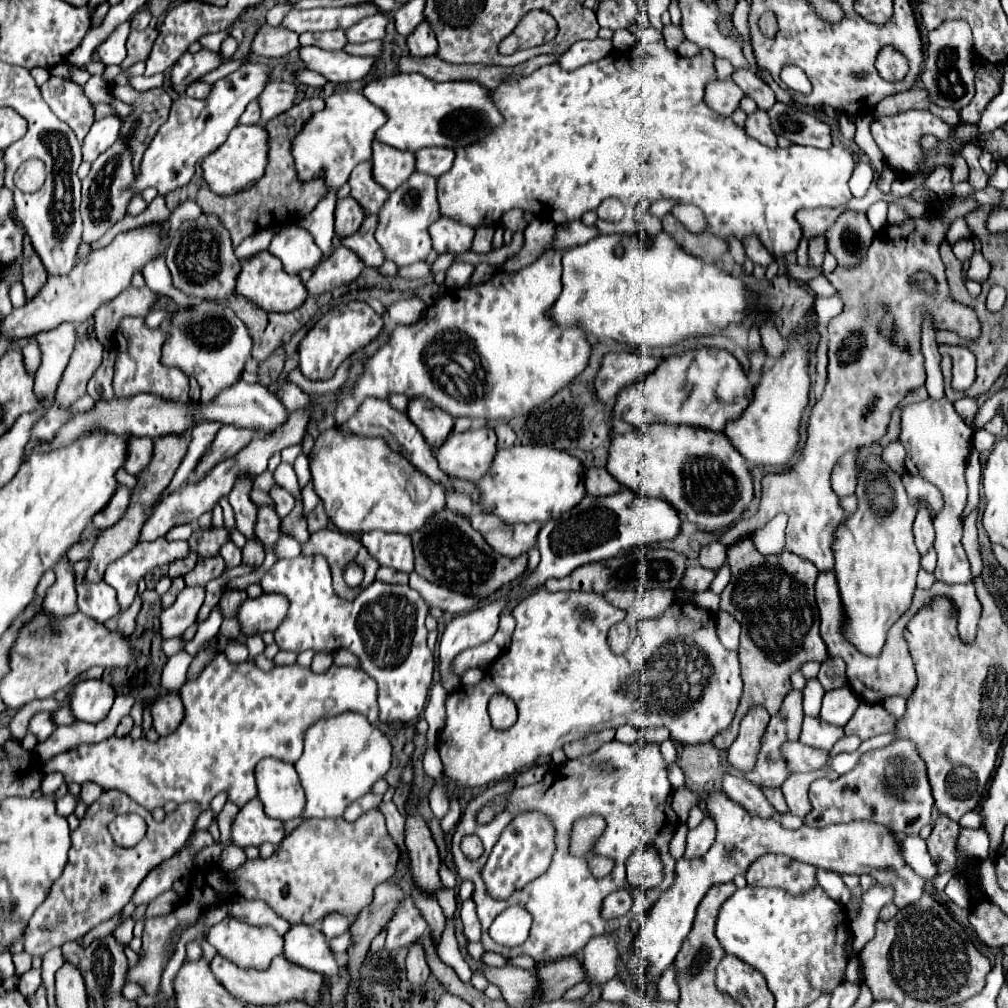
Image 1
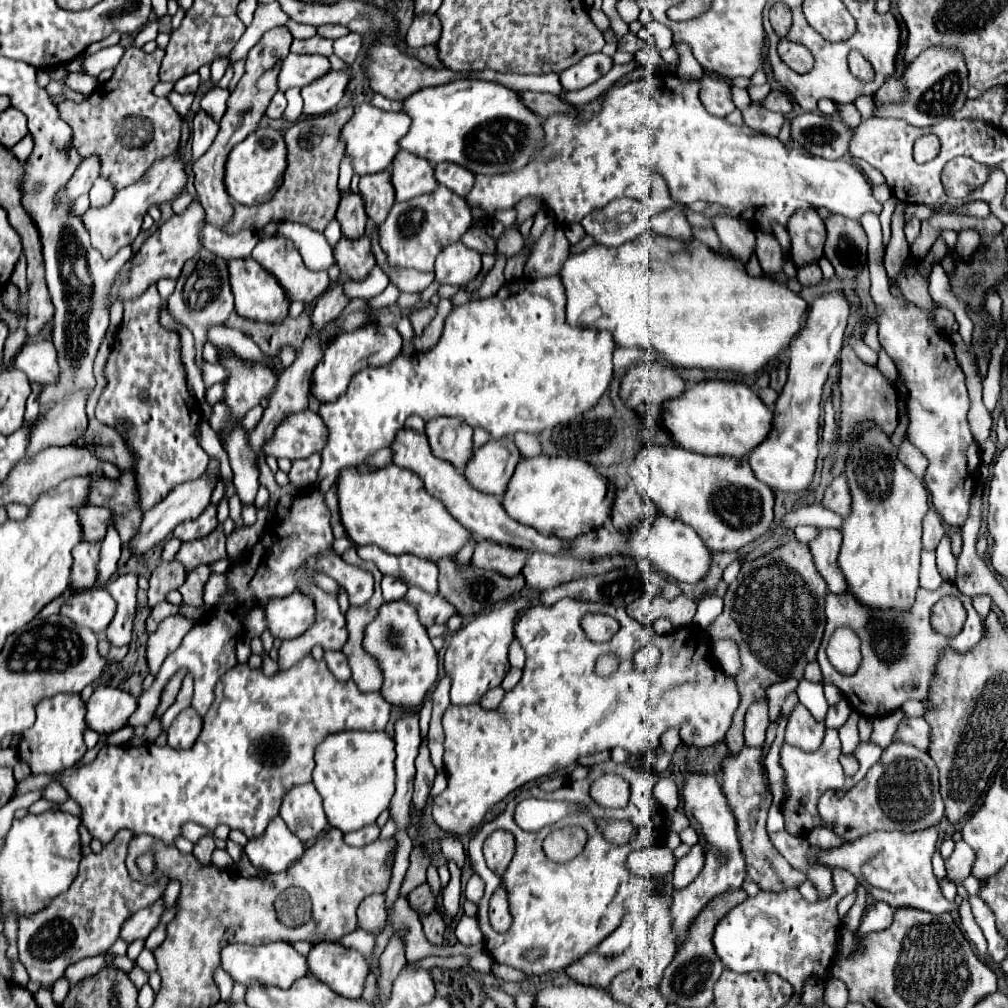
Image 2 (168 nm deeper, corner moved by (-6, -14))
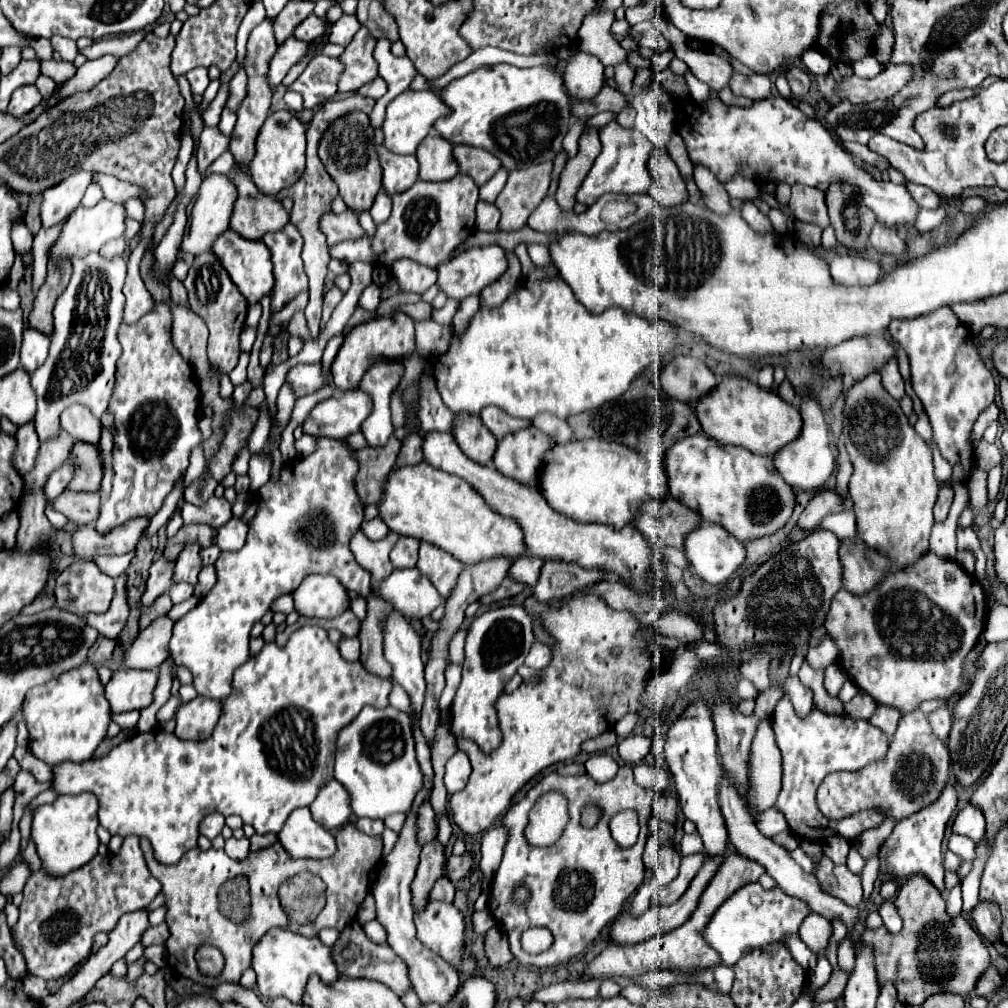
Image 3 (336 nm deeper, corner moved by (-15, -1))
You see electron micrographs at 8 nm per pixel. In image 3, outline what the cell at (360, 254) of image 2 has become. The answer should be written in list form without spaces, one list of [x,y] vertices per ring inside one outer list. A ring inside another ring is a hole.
[[[346,210],[342,214],[324,214],[324,218],[320,218],[320,230],[326,234],[328,246],[340,244],[350,238],[360,238],[364,234],[364,230],[358,224],[358,216],[352,210]]]

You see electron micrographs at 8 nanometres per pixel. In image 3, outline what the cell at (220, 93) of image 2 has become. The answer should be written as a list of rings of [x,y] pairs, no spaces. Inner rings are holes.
[[[222,86],[222,88],[218,90],[218,96],[214,98],[214,102],[212,102],[212,104],[206,108],[206,112],[202,114],[206,126],[218,126],[226,98],[228,98],[228,86]]]

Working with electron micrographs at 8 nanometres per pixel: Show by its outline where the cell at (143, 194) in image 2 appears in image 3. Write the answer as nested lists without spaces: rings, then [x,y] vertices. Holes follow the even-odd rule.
[[[102,200],[92,208],[84,208],[78,206],[72,216],[68,218],[68,222],[62,226],[60,236],[56,238],[56,242],[50,246],[48,250],[48,260],[52,260],[56,266],[62,260],[72,260],[72,258],[84,258],[90,252],[98,252],[108,240],[120,238],[124,234],[124,220],[126,220],[126,212],[122,204],[114,204],[110,200]]]

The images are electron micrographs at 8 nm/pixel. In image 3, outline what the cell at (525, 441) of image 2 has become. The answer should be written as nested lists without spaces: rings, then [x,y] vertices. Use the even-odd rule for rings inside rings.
[[[538,414],[532,422],[534,422],[534,426],[540,428],[544,434],[556,438],[556,442],[560,442],[560,444],[566,444],[566,442],[570,442],[570,440],[574,438],[572,428],[568,426],[568,422],[556,418],[554,414]]]

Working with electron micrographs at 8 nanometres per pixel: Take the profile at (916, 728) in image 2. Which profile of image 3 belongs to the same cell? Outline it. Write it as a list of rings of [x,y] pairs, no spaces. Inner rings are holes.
[[[940,708],[936,712],[930,714],[930,726],[936,732],[936,736],[946,742],[948,734],[950,734],[950,726],[952,726],[952,712],[948,708]]]

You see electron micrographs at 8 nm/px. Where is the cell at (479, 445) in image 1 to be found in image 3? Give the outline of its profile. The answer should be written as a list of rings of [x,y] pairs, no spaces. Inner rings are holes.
[[[534,426],[512,432],[498,442],[494,466],[500,474],[536,488],[540,470],[544,466],[544,454],[552,450],[554,444],[556,440],[548,438],[548,434],[536,430]]]

